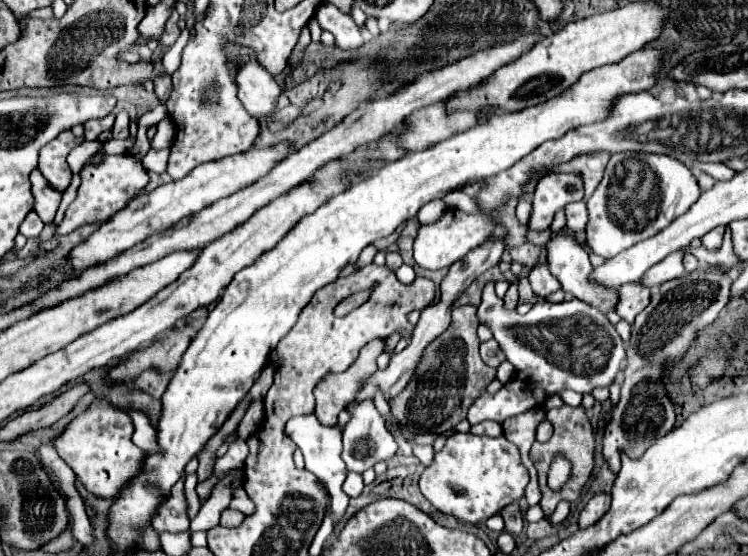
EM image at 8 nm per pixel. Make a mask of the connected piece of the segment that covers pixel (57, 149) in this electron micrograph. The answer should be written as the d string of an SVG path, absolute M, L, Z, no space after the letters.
M62 131L56 139L52 139L48 145L40 149L38 167L44 173L44 177L54 185L54 189L64 191L72 181L72 171L66 163L68 153L78 147L84 139L78 139L72 135L72 131Z

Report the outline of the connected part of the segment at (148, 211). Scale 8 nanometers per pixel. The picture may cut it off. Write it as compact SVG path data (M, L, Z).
M276 145L274 149L250 149L234 157L224 157L222 161L200 165L184 179L170 181L166 185L160 185L152 193L134 197L134 201L130 201L122 211L110 217L96 233L92 233L84 243L74 247L70 255L70 263L74 265L74 269L88 269L96 263L114 259L116 255L144 241L152 233L166 231L170 225L178 223L182 217L194 215L198 213L198 209L204 209L206 205L212 205L214 201L228 197L230 193L236 193L238 189L242 189L242 185L250 185L250 181L256 181L258 177L262 177L262 173L268 173L288 153L290 153L290 145Z

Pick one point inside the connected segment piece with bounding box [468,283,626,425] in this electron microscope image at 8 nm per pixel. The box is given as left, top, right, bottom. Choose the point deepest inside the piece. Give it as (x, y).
(571, 345)

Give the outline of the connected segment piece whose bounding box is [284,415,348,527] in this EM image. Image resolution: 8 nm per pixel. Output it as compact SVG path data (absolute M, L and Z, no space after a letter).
M314 415L292 417L286 423L284 433L300 447L300 451L304 455L306 469L328 485L328 491L334 497L330 501L330 505L332 505L332 517L334 517L334 527L336 527L338 521L342 519L342 515L346 513L346 507L348 507L348 497L342 493L342 481L346 479L346 465L342 465L342 457L340 457L340 451L342 451L342 433L336 431L334 427L320 425L320 421Z

